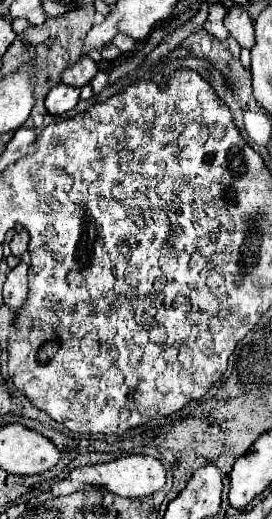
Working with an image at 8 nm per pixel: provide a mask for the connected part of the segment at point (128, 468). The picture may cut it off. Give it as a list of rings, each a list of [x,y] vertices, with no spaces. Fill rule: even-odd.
[[[129,455],[129,457],[121,457],[109,463],[101,463],[101,465],[85,465],[79,469],[73,469],[71,475],[57,483],[57,495],[61,495],[63,491],[63,483],[67,485],[69,491],[81,491],[87,489],[87,485],[103,489],[103,491],[111,491],[119,497],[131,497],[131,499],[139,499],[139,497],[147,497],[155,491],[159,491],[165,485],[165,467],[155,459],[155,457],[145,457],[145,455]]]

